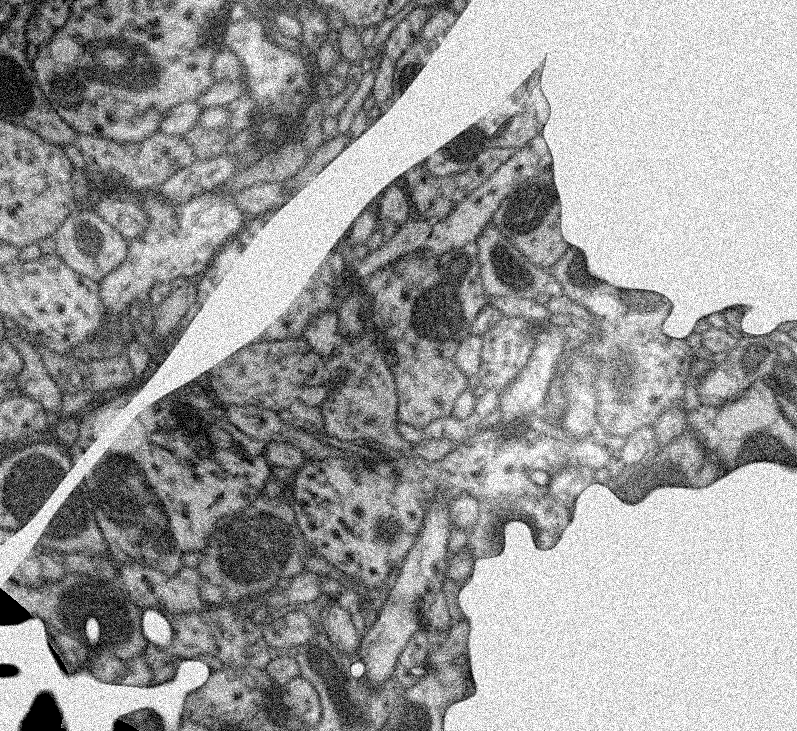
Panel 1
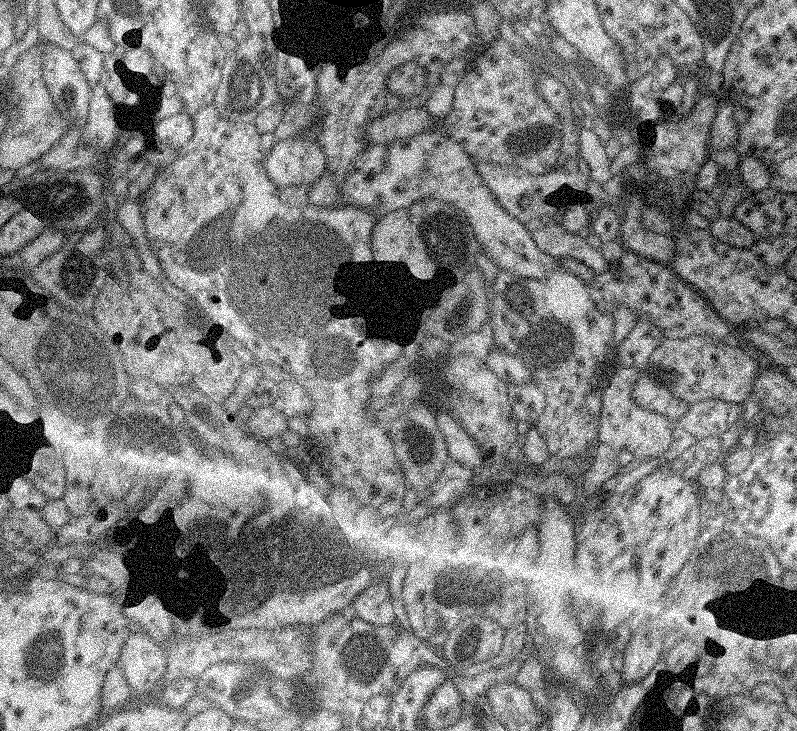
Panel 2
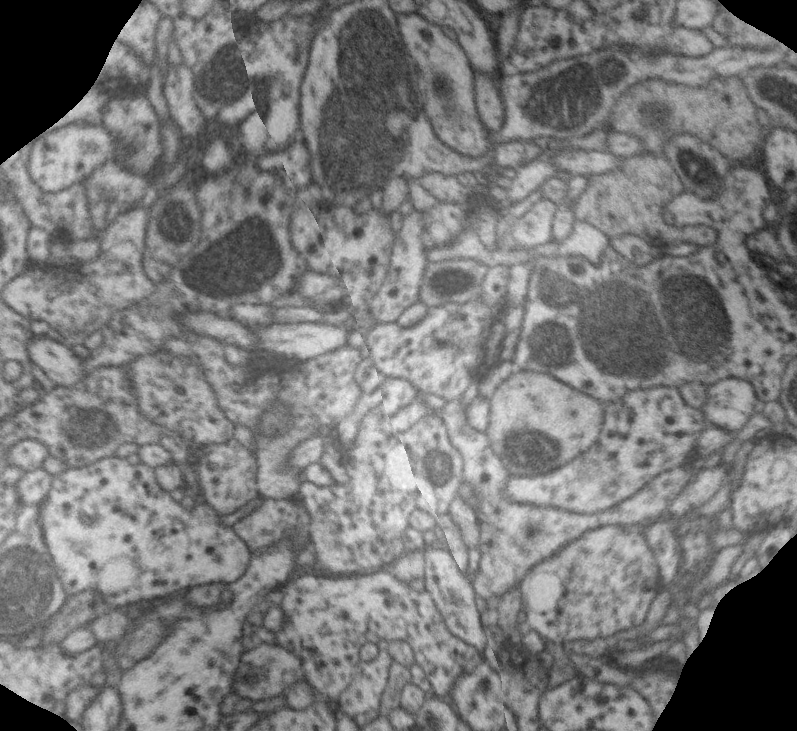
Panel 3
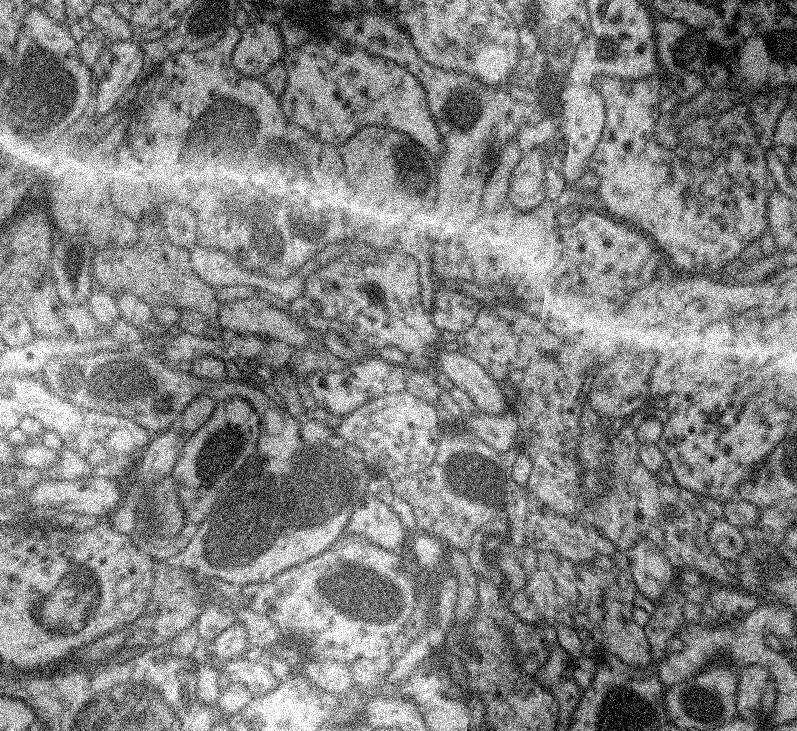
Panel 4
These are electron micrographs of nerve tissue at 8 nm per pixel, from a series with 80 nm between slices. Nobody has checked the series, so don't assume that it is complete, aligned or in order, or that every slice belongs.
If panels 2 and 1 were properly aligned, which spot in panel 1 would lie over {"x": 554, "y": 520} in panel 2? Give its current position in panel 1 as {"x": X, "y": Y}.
{"x": 440, "y": 479}

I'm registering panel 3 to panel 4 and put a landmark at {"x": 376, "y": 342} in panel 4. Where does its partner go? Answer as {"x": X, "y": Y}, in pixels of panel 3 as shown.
{"x": 426, "y": 313}

